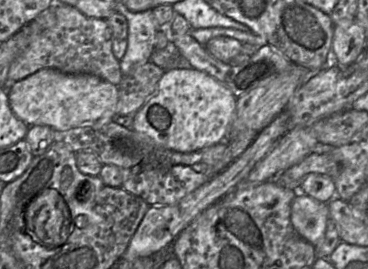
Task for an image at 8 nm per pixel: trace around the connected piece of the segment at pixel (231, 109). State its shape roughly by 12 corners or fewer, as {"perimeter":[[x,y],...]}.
{"perimeter":[[193,67],[166,71],[132,129],[190,153],[226,140],[237,97]]}

